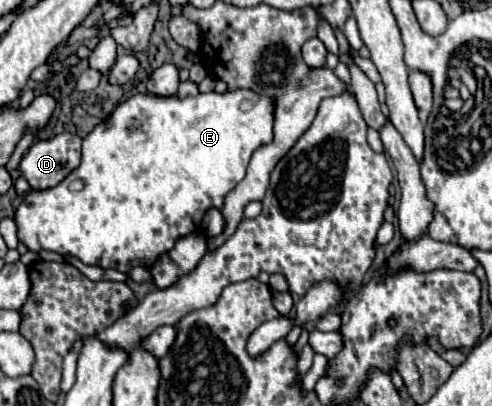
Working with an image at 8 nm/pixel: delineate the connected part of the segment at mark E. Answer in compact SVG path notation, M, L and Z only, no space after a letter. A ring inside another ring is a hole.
M236 89L236 91L226 91L226 93L198 93L198 95L188 95L184 99L170 95L170 97L158 97L158 95L150 95L150 93L138 93L130 99L126 99L124 103L120 103L100 125L96 125L92 129L92 133L84 139L82 143L82 163L76 171L72 171L58 187L48 189L48 191L30 191L22 205L16 209L16 225L18 225L18 239L22 243L26 243L26 247L30 251L40 251L40 249L48 249L48 251L56 251L60 255L74 255L78 257L82 263L86 265L98 265L98 267L112 267L118 269L122 273L128 273L132 267L146 267L150 269L156 259L160 255L164 255L166 251L170 251L170 247L174 247L174 243L180 237L192 235L196 231L196 227L202 223L204 215L208 209L218 207L222 209L224 197L244 179L250 155L272 141L272 125L274 125L274 97L268 95L258 95L250 89ZM74 179L84 179L86 187L82 191L70 191L70 181Z

